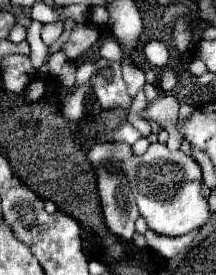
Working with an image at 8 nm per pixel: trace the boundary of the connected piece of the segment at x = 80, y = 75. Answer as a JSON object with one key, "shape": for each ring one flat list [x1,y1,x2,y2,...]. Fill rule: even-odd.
{"shape":[[87,60,85,63,77,66,76,82,73,84,72,89,76,90,77,88,87,83,90,80,91,76,94,74,95,70,97,70,95,62,90,60]]}

